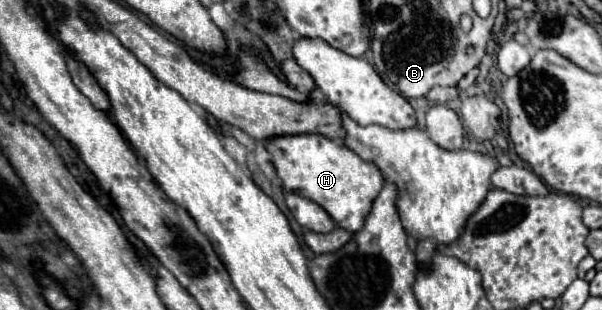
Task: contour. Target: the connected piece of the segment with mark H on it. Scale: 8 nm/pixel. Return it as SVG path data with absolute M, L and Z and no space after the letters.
M314 133L270 137L266 141L266 149L272 155L276 177L280 177L282 189L286 193L296 193L312 199L314 203L324 207L324 211L328 211L338 227L350 233L360 231L370 211L372 199L376 199L380 187L384 185L382 173L376 165L362 161L342 143Z

